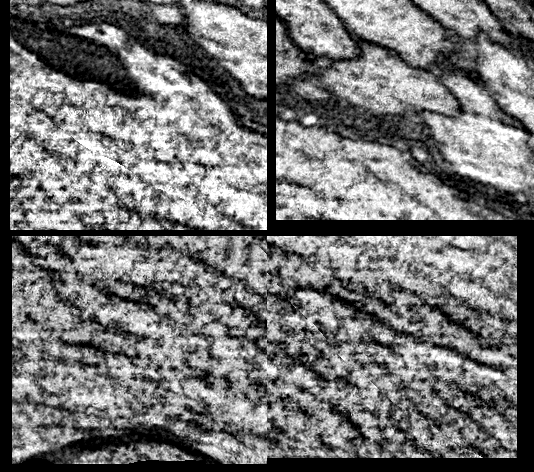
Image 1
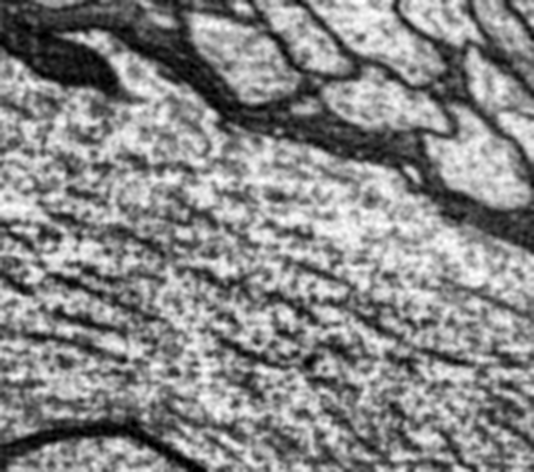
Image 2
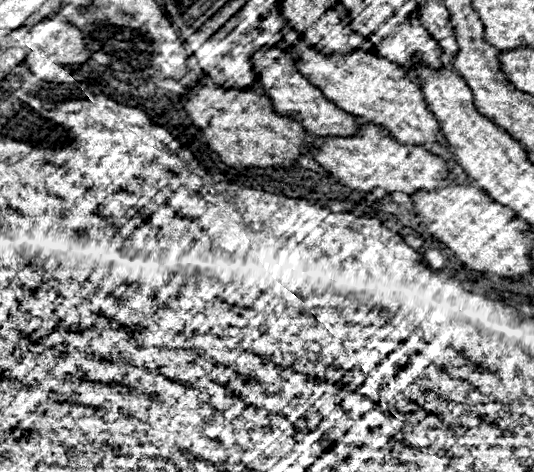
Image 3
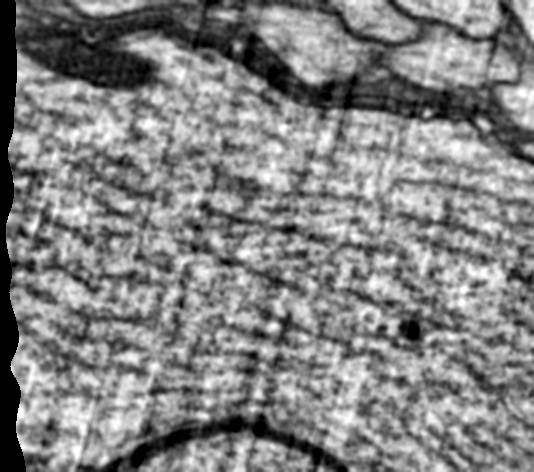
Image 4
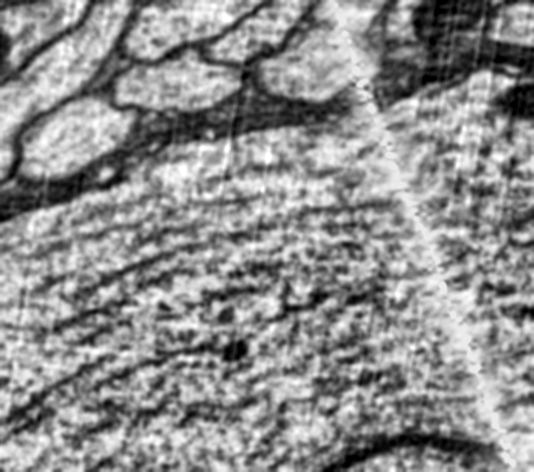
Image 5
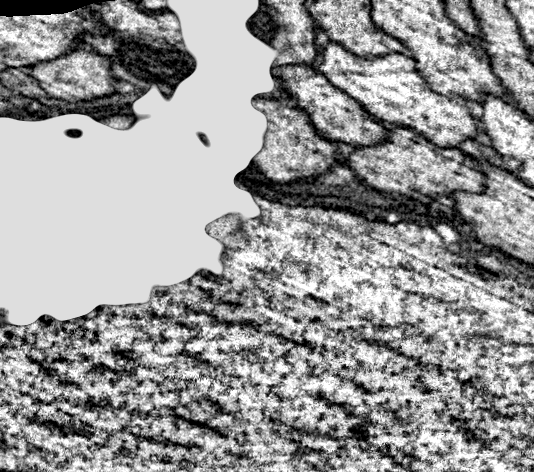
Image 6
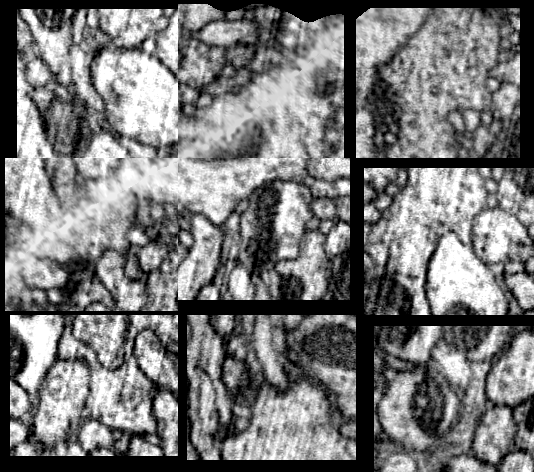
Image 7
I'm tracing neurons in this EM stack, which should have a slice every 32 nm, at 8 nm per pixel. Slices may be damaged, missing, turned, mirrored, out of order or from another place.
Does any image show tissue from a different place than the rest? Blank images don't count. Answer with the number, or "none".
7

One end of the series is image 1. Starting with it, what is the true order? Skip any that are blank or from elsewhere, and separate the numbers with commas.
1, 2, 6, 4, 5, 3

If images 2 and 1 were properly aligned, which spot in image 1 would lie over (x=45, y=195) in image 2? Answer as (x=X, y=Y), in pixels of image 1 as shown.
(x=78, y=206)

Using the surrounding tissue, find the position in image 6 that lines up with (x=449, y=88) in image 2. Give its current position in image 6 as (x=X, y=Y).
(x=475, y=144)

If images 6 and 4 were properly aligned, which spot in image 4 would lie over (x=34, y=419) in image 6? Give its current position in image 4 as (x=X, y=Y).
(x=84, y=338)

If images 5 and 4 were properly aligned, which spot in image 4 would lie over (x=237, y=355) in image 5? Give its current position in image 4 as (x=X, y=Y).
(x=408, y=336)

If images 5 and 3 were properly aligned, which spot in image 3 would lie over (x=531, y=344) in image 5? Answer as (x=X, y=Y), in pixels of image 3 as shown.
(x=41, y=381)

